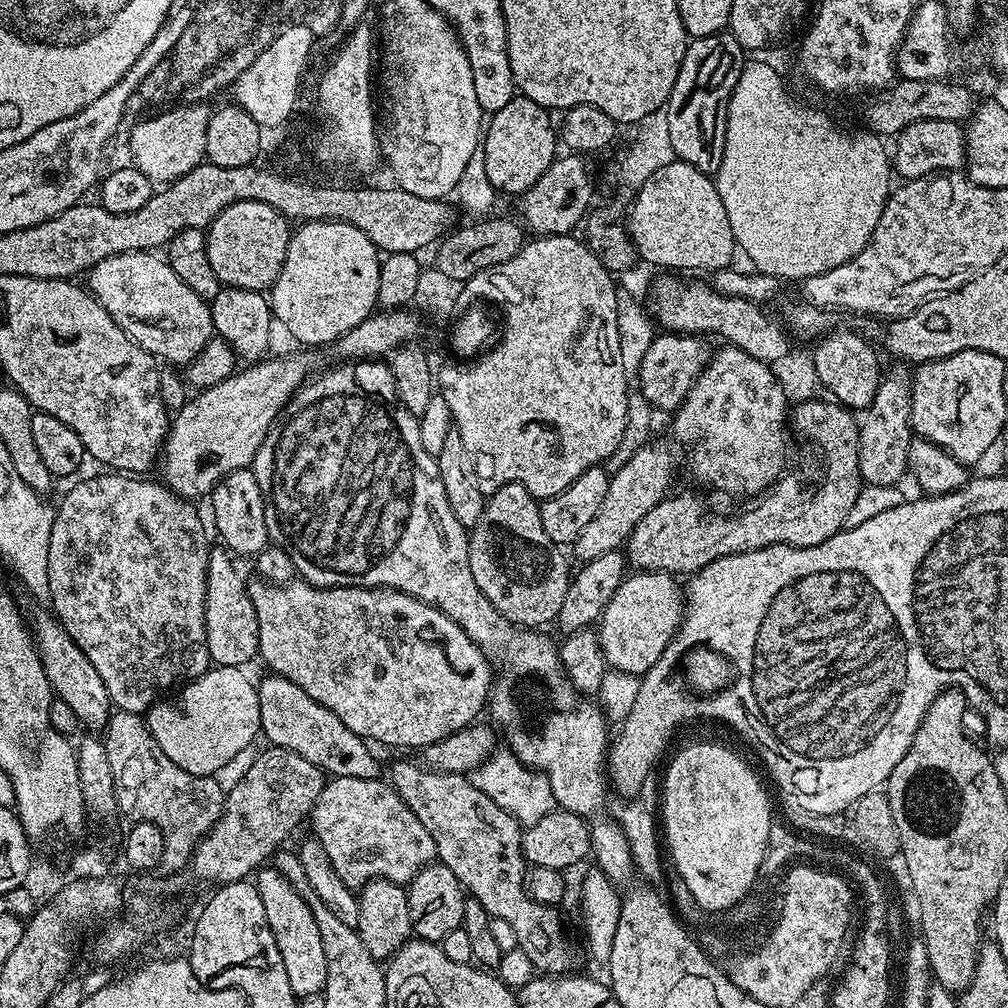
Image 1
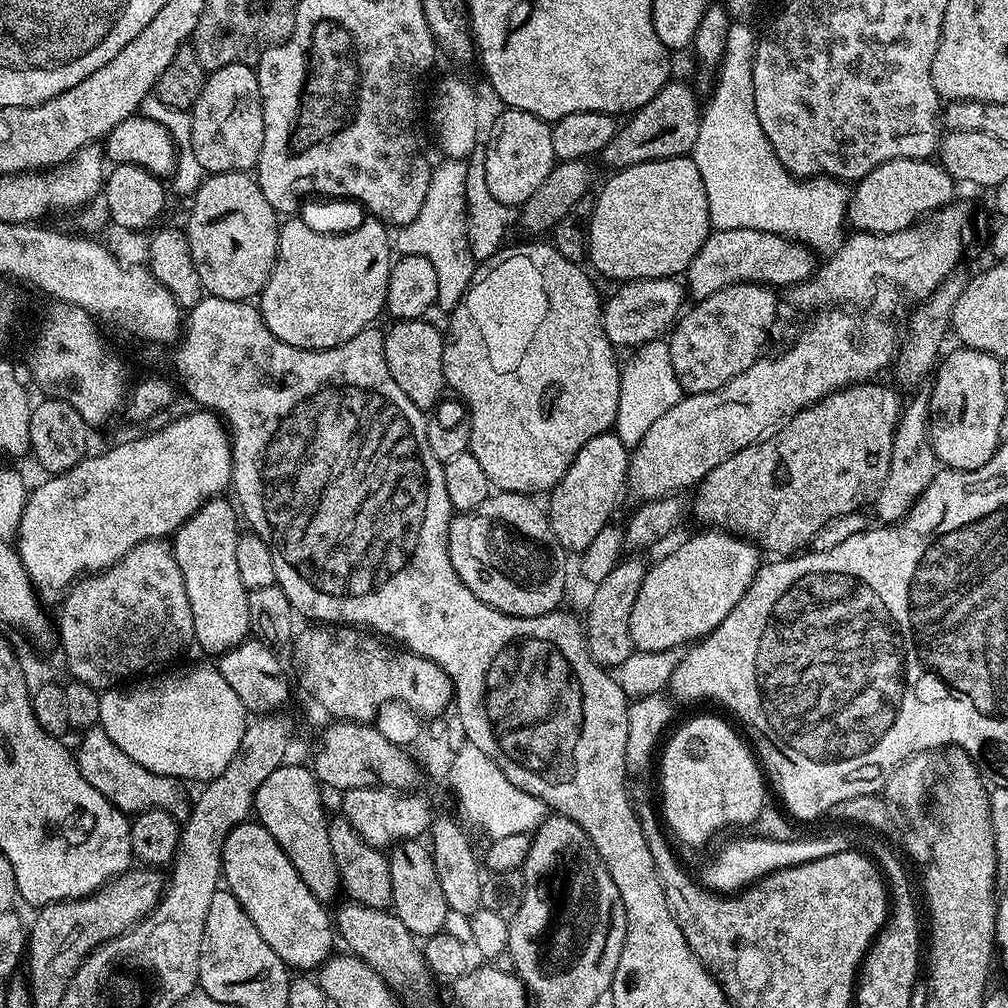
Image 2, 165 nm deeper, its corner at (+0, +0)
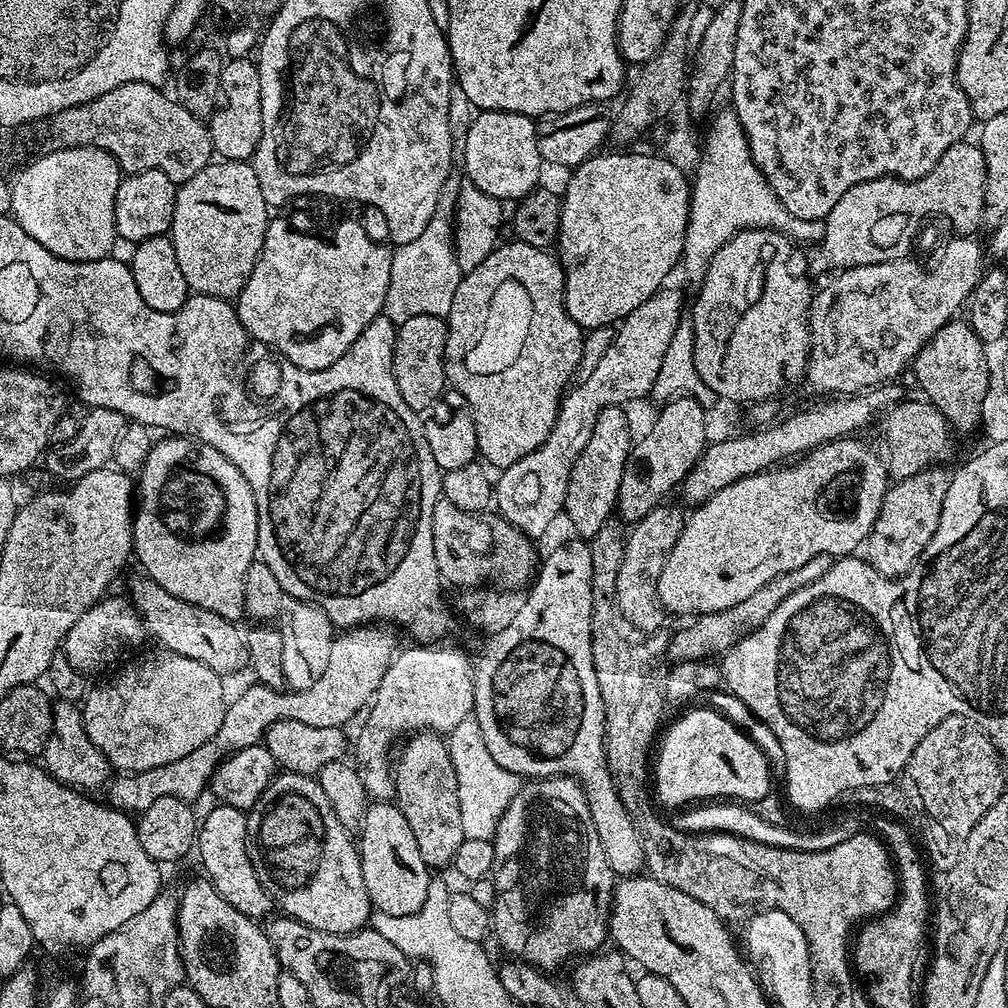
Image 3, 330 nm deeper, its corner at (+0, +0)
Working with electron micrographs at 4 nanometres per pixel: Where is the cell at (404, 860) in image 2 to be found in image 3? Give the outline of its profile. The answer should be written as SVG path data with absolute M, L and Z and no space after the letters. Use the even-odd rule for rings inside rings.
M392 802L369 803L364 822L358 829L358 847L362 882L366 882L366 894L373 909L395 916L418 914L426 902L433 877L418 851L414 830L410 830L410 822L406 822L406 814L402 814L400 807Z

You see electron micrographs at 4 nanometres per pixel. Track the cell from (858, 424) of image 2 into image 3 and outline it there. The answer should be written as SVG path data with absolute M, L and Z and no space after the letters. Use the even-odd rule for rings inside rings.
M905 398L883 417L884 440L888 443L886 463L888 474L893 481L902 481L911 475L939 465L952 452L954 429L948 419L927 399Z

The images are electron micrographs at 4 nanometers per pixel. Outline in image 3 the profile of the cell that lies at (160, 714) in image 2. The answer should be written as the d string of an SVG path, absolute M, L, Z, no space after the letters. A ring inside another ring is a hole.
M167 650L155 651L141 660L129 659L113 680L97 688L89 687L82 701L90 742L106 754L113 769L124 774L186 758L190 750L210 742L224 721L226 695L221 676L210 666L194 662L194 658Z

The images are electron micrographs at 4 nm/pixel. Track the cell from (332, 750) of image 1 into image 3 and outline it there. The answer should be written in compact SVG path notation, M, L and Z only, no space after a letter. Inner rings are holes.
M139 578L132 584L130 599L136 610L144 619L147 635L157 640L161 649L182 654L186 658L194 658L194 662L202 662L202 666L210 666L221 678L228 678L231 672L240 672L249 667L248 637L240 624L214 614L214 610L202 610L202 606L194 606L190 602L182 602L182 598L174 598L162 586L153 580Z

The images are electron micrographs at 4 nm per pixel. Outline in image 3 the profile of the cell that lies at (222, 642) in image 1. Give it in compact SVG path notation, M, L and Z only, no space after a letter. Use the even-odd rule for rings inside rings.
M175 434L165 435L164 440L160 440L148 452L148 457L144 460L144 465L140 468L140 480L138 476L138 487L134 492L134 515L132 517L132 546L135 559L140 559L140 564L144 567L143 575L149 580L153 580L162 590L174 594L174 598L182 598L182 602L190 602L194 606L202 606L202 610L214 610L222 618L233 622L239 621L244 616L244 583L246 582L246 570L250 570L252 561L257 559L256 543L258 542L258 506L254 500L254 490L250 490L250 482L214 446L203 444L201 440L194 440L187 436Z

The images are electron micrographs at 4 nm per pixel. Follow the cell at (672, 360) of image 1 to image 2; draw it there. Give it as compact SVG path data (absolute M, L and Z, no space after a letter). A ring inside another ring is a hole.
M763 284L726 286L710 294L710 298L693 303L693 308L676 320L667 337L666 354L685 393L718 390L718 386L726 386L730 378L760 359L768 331L776 320L776 296L772 292Z

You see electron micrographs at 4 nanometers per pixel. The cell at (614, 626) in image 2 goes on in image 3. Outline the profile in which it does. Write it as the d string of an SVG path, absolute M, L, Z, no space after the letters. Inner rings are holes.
M663 502L657 505L641 520L633 523L624 542L624 557L618 570L614 607L640 634L655 633L659 629L656 627L666 619L666 613L658 600L658 578L662 574L662 566L666 566L670 550L674 550L674 542L678 542L682 534L686 519L685 513L671 508L669 504Z

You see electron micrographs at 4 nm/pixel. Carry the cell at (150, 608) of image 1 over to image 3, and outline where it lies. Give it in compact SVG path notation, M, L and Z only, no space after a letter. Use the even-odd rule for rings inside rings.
M105 595L94 607L86 610L82 618L78 618L78 622L70 626L62 645L62 653L70 665L88 678L92 678L95 672L104 672L112 667L115 669L125 657L132 654L127 652L134 651L143 640L146 640L144 619L137 612L136 605L131 599L124 597L123 600L120 596L112 595Z

